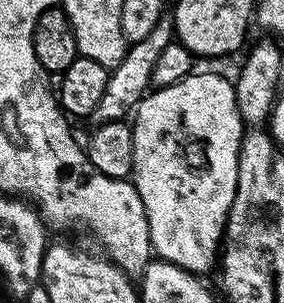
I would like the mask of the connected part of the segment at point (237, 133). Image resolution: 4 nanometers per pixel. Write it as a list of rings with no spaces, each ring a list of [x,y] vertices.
[[[193,71],[181,81],[161,89],[153,88],[134,110],[134,167],[130,178],[144,204],[153,254],[188,273],[204,275],[218,261],[224,239],[224,225],[238,187],[240,140],[246,128],[236,106],[236,86],[216,73]]]

